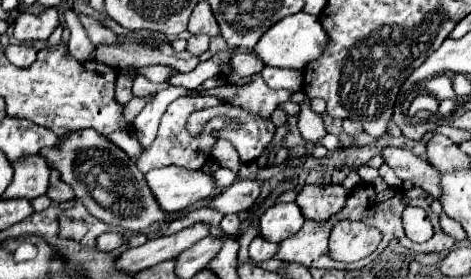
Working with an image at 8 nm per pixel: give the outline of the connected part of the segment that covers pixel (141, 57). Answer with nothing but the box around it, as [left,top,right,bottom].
[95,31,201,73]

